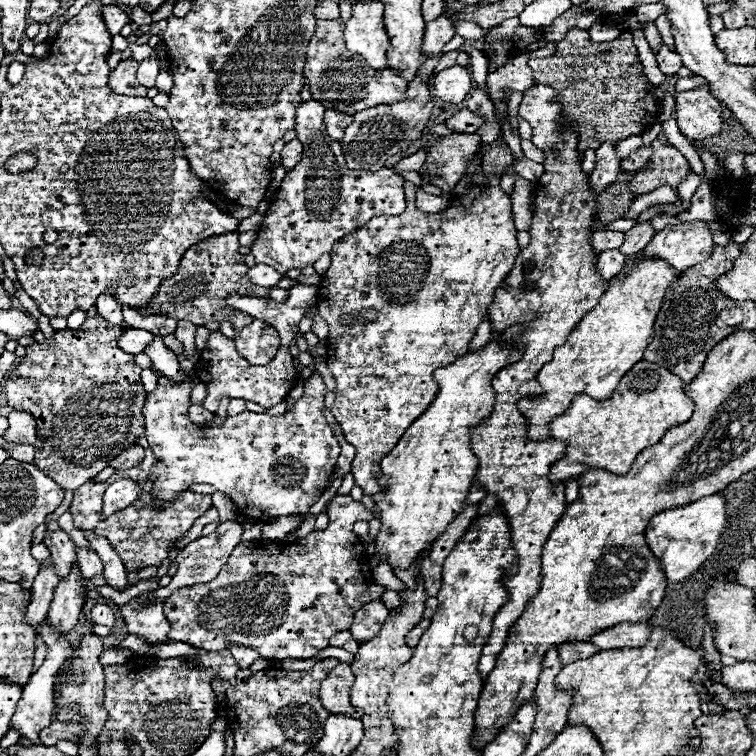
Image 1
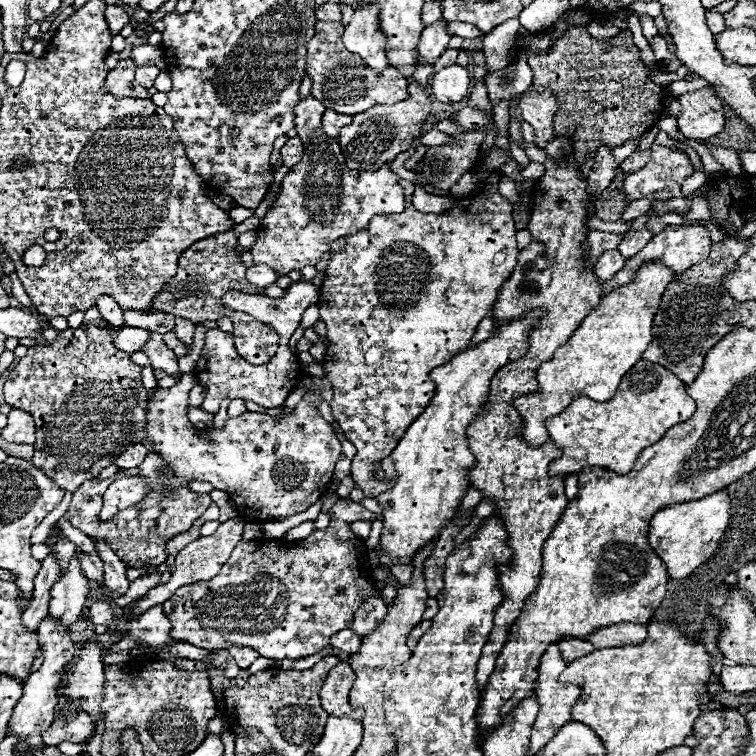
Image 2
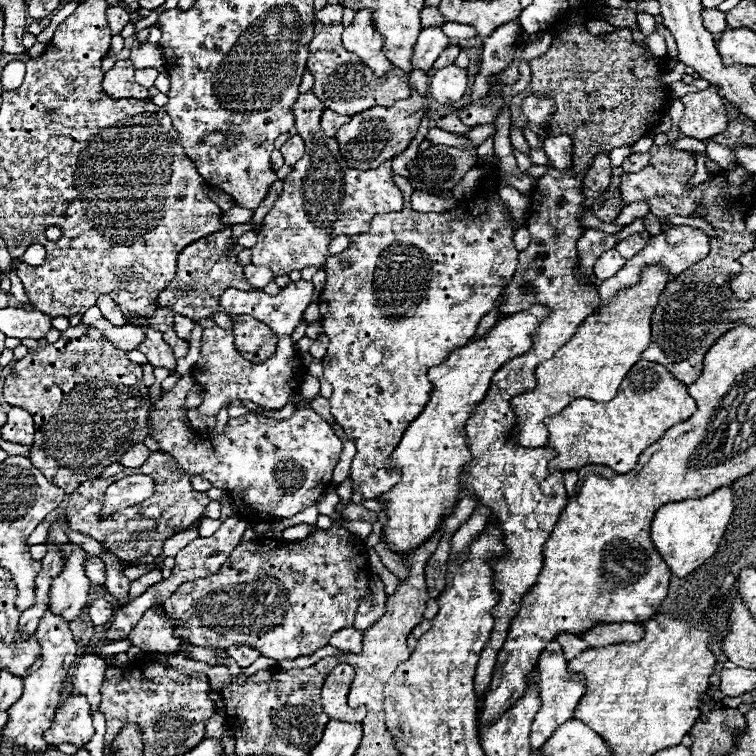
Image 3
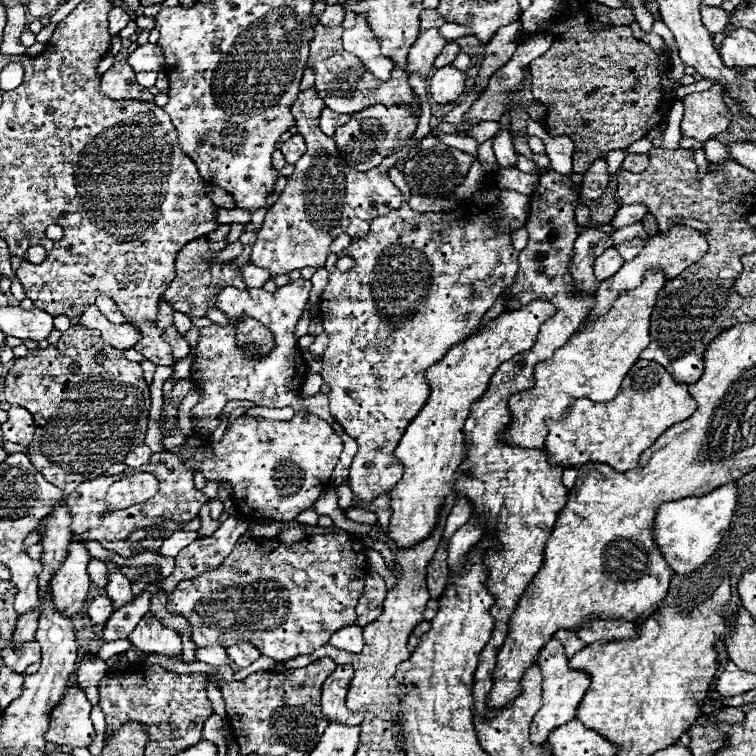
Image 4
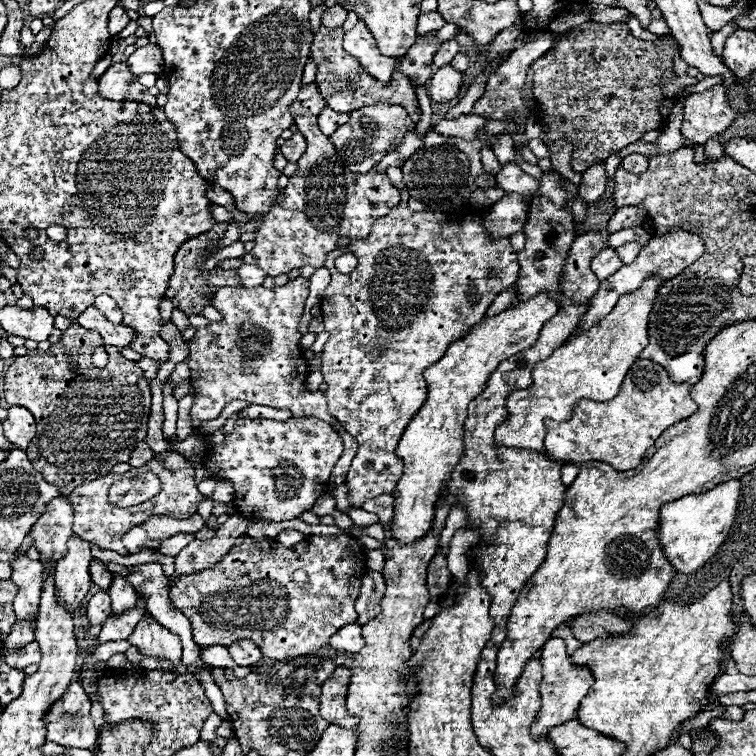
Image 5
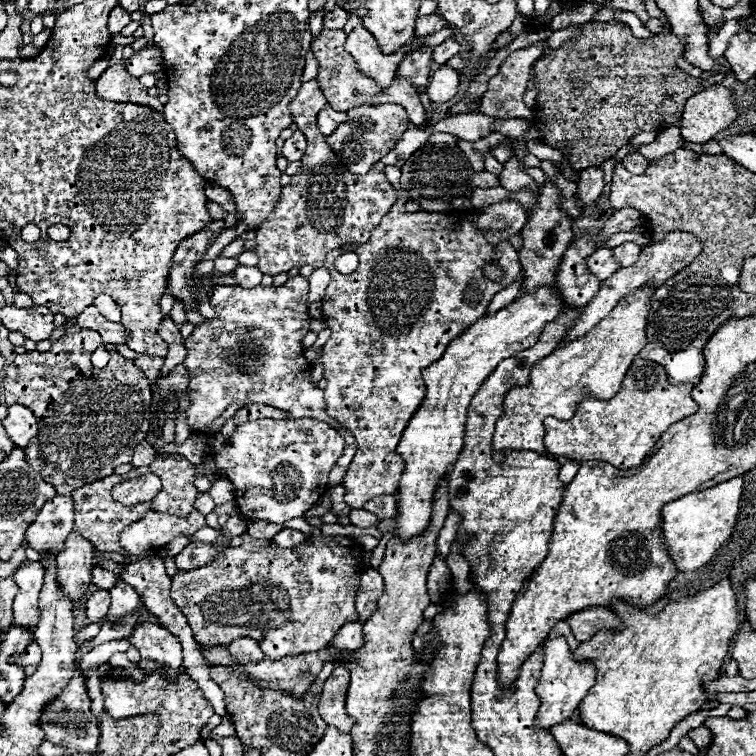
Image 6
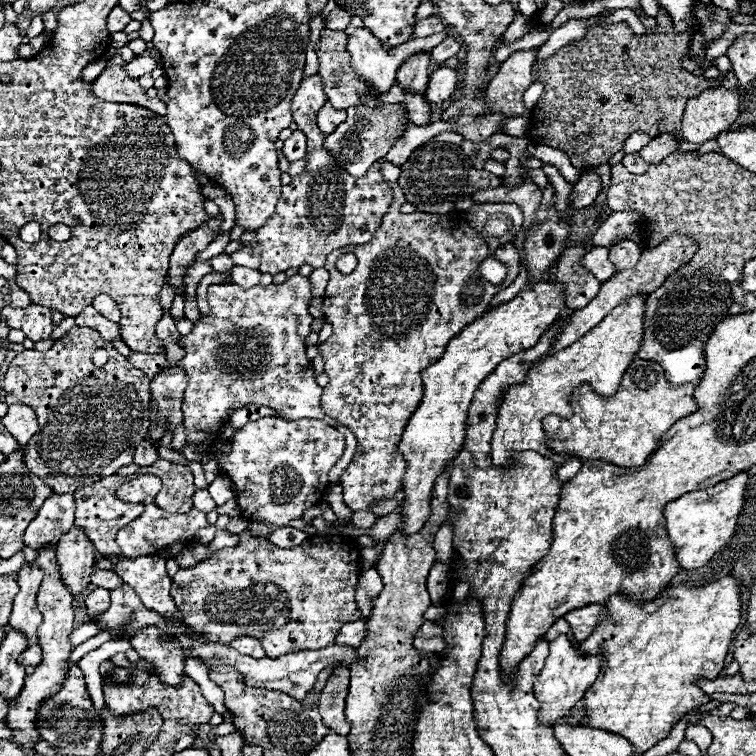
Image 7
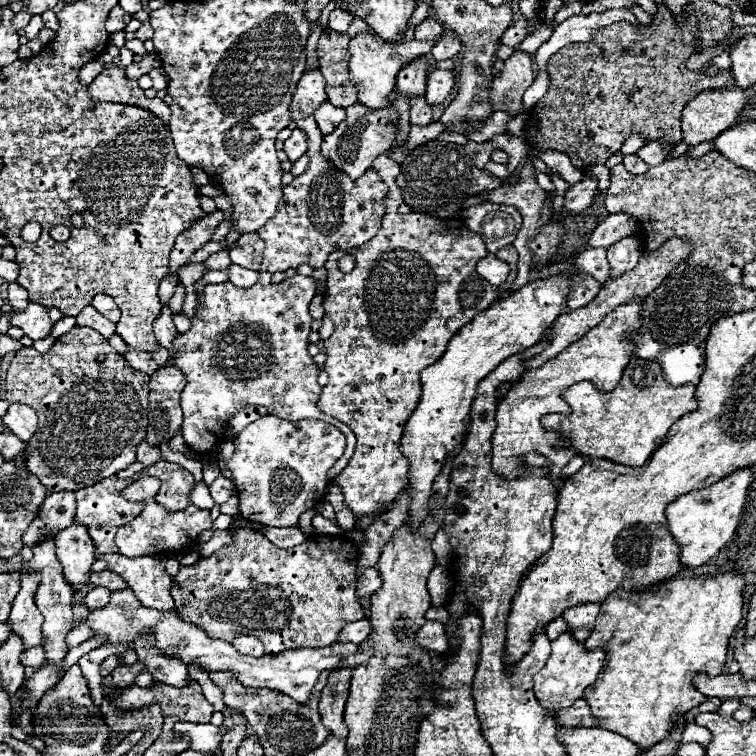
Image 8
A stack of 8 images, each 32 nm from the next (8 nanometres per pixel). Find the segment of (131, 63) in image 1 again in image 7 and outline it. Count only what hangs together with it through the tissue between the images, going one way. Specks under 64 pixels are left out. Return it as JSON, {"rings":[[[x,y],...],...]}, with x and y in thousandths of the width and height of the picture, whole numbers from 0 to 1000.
{"rings":[[[146,87],[140,90],[124,108],[122,108],[122,122],[132,132],[143,135],[167,135],[167,138],[183,138],[190,143],[198,143],[209,151],[217,153],[220,138],[212,135],[209,130],[196,130],[193,116],[183,111],[180,103],[172,103],[164,87]]]}

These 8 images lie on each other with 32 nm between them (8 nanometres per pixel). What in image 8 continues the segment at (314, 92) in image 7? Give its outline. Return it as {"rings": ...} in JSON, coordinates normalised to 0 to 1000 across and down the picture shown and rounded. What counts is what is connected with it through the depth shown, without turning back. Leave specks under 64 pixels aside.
{"rings":[[[421,93],[402,95],[389,122],[384,148],[386,159],[407,180],[407,206],[410,217],[402,230],[392,233],[386,243],[373,249],[373,262],[368,267],[365,283],[341,304],[347,315],[349,333],[344,360],[378,360],[381,354],[394,354],[397,349],[410,349],[426,354],[439,331],[471,328],[484,323],[495,307],[503,302],[503,291],[511,280],[508,265],[513,259],[513,246],[505,241],[500,228],[489,222],[479,235],[466,238],[458,228],[447,225],[426,204],[426,175],[415,164],[415,146],[431,132],[429,106]]]}

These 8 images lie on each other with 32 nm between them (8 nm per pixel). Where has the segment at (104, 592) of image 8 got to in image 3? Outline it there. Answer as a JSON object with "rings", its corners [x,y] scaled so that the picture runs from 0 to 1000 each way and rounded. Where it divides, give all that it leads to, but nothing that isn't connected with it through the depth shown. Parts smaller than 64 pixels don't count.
{"rings":[[[127,791],[127,794],[116,802],[116,815],[122,817],[122,823],[124,823],[127,828],[140,828],[140,825],[146,825],[148,812],[151,812],[151,804],[148,804],[148,799],[146,799],[143,794],[138,794],[138,791]]]}

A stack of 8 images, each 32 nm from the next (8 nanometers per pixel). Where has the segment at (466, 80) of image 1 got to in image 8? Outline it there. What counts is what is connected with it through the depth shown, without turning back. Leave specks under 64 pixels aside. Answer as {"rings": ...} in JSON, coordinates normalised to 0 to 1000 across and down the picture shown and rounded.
{"rings":[[[571,93],[566,98],[566,114],[563,114],[563,132],[566,138],[585,138],[598,116],[601,116],[601,95],[598,93]]]}

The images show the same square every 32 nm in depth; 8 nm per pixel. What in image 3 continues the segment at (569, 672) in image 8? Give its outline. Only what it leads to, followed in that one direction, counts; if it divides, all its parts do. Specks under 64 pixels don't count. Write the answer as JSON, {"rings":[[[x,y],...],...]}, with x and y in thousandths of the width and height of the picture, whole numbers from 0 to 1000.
{"rings":[[[733,847],[722,854],[722,860],[714,865],[714,873],[712,873],[712,889],[714,889],[714,939],[706,950],[706,958],[704,958],[704,971],[701,971],[701,984],[704,984],[704,992],[712,992],[720,987],[720,981],[735,968],[738,960],[743,960],[746,955],[757,952],[757,942],[765,931],[765,926],[770,923],[770,915],[772,915],[772,902],[754,902],[754,899],[746,899],[746,892],[749,892],[749,873],[743,868],[743,857],[741,852]]]}

